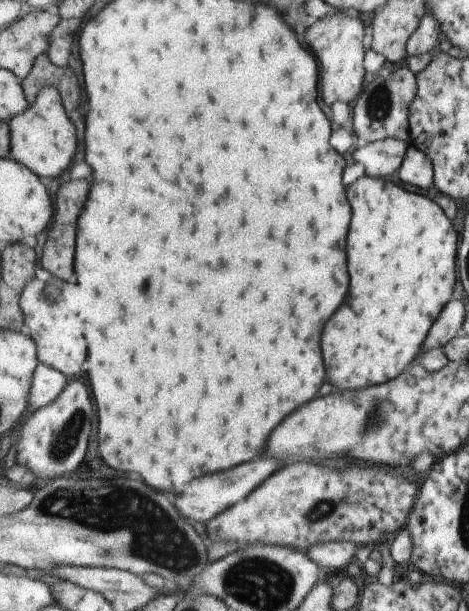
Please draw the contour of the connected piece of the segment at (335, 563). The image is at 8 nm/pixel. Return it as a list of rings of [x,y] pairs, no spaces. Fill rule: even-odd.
[[[333,541],[315,543],[309,547],[306,555],[317,563],[320,569],[329,571],[345,571],[346,566],[352,559],[358,547],[354,542]]]

